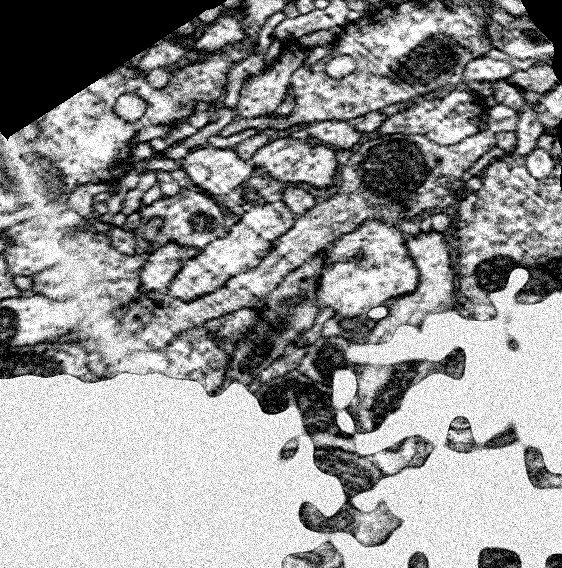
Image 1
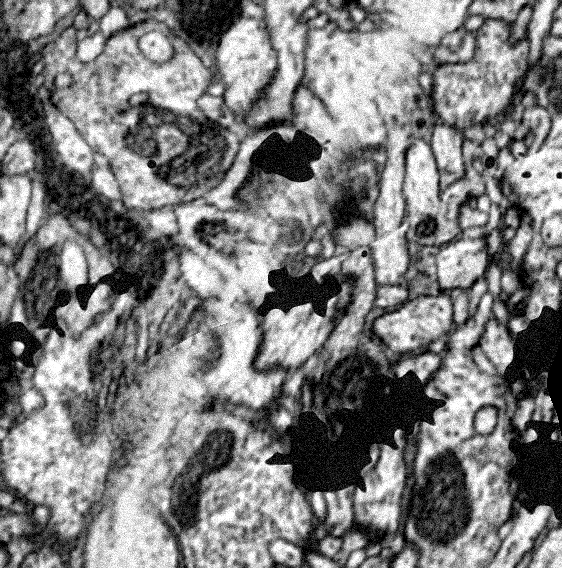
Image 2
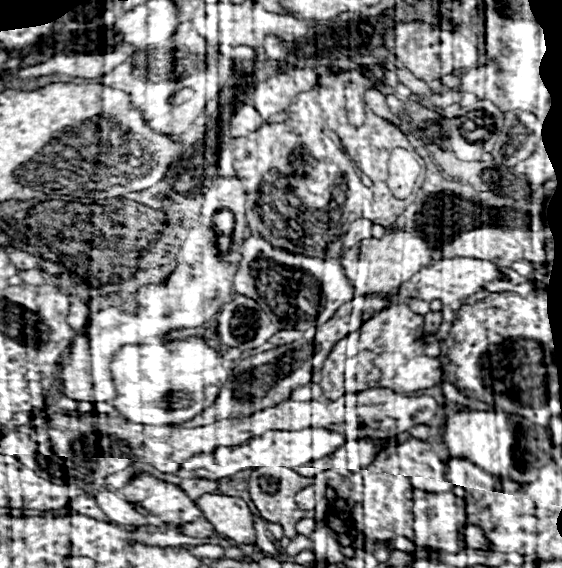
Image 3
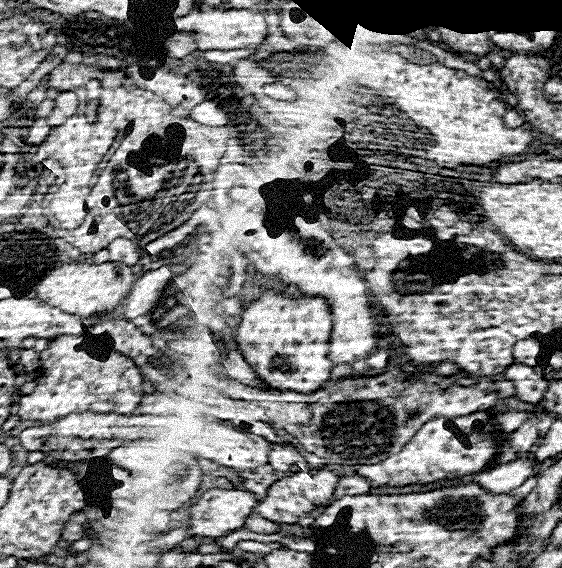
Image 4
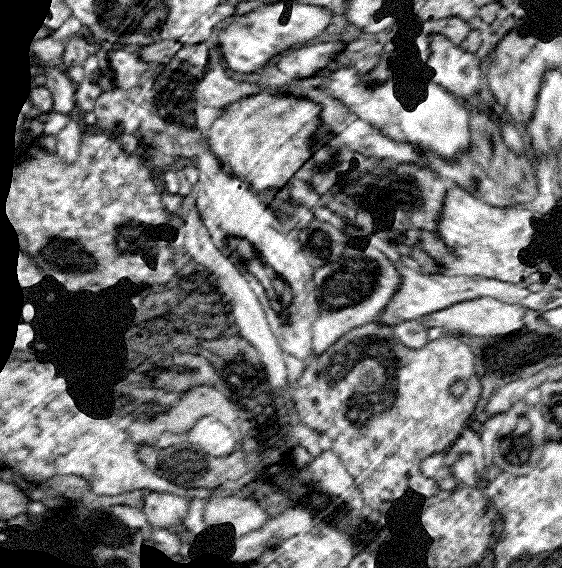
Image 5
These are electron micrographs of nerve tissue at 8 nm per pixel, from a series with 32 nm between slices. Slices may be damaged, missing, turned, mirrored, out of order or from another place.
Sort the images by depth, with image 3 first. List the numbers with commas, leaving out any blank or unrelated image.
3, 4, 1, 2, 5

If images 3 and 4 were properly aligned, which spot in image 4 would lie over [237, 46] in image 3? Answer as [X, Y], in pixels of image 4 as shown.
[219, 50]

